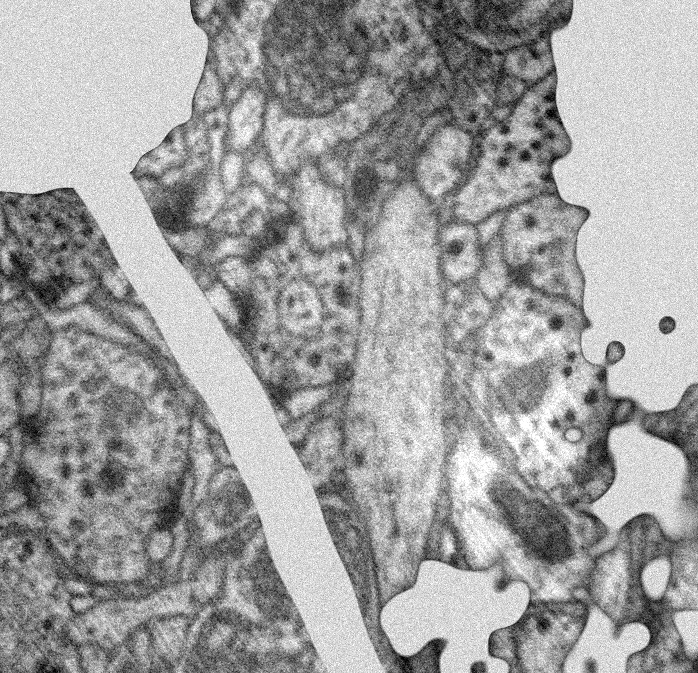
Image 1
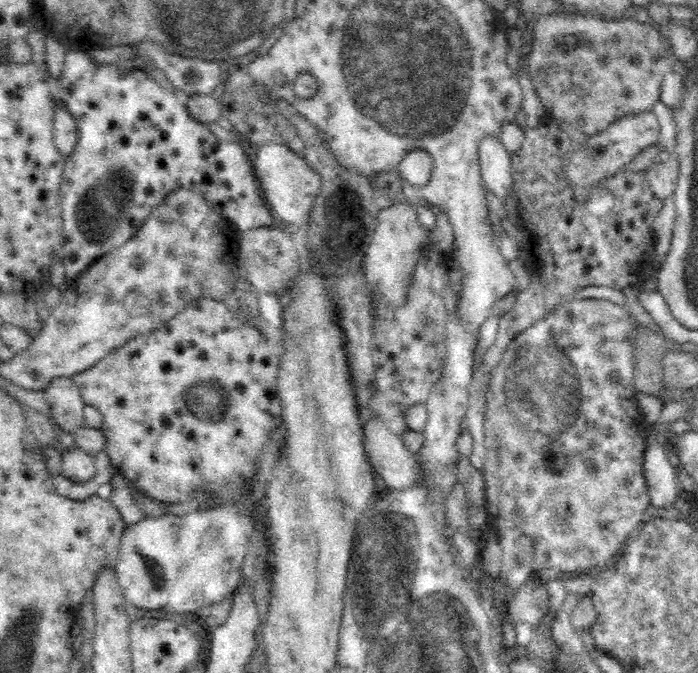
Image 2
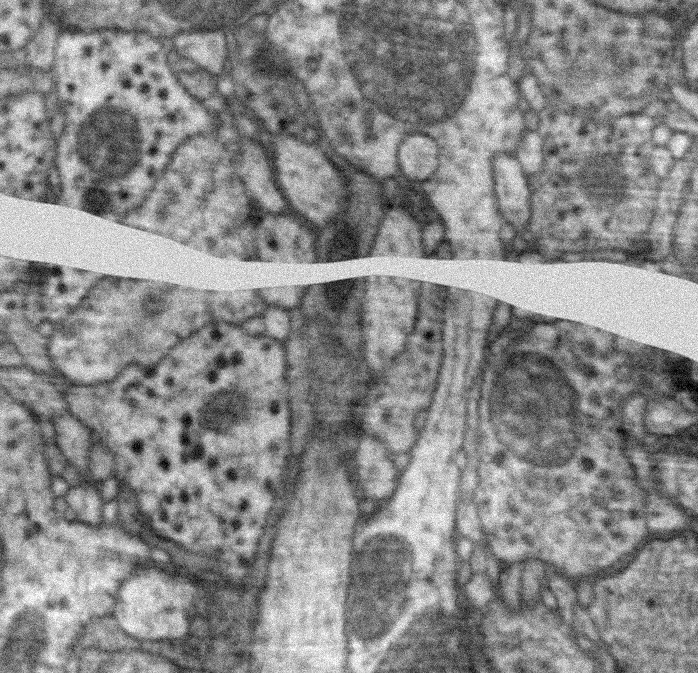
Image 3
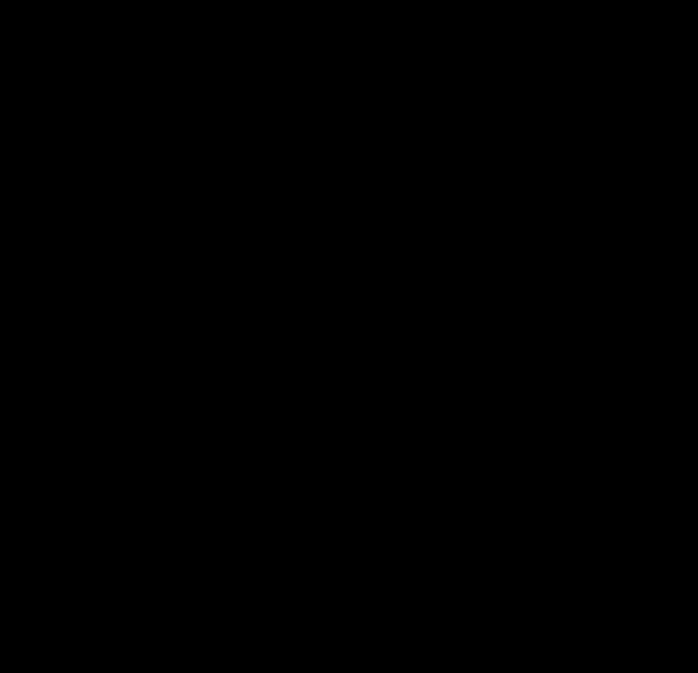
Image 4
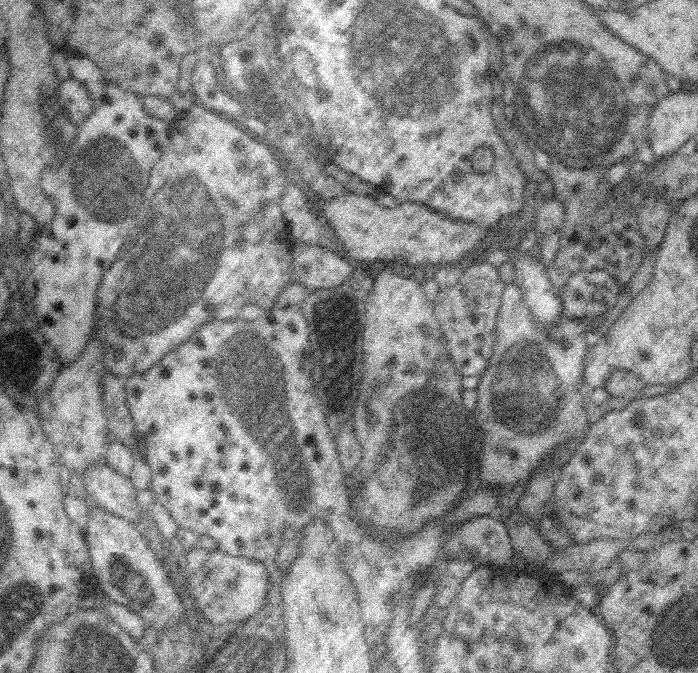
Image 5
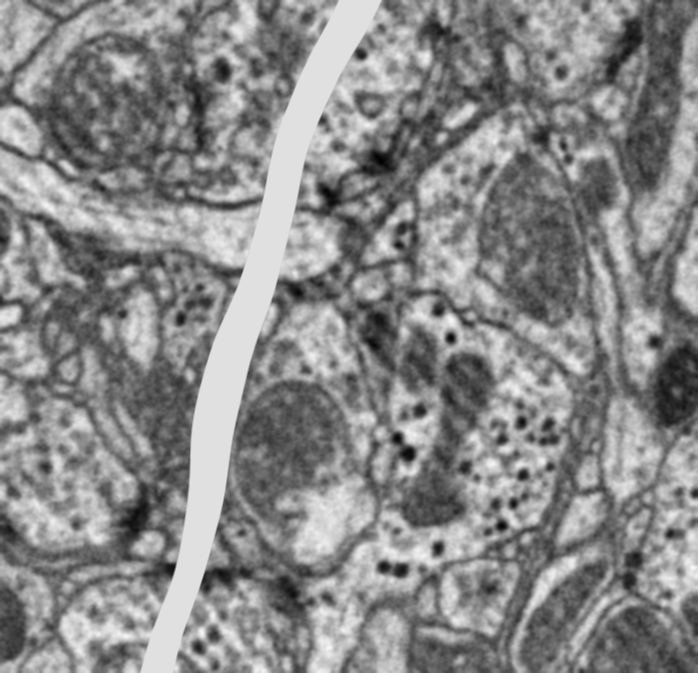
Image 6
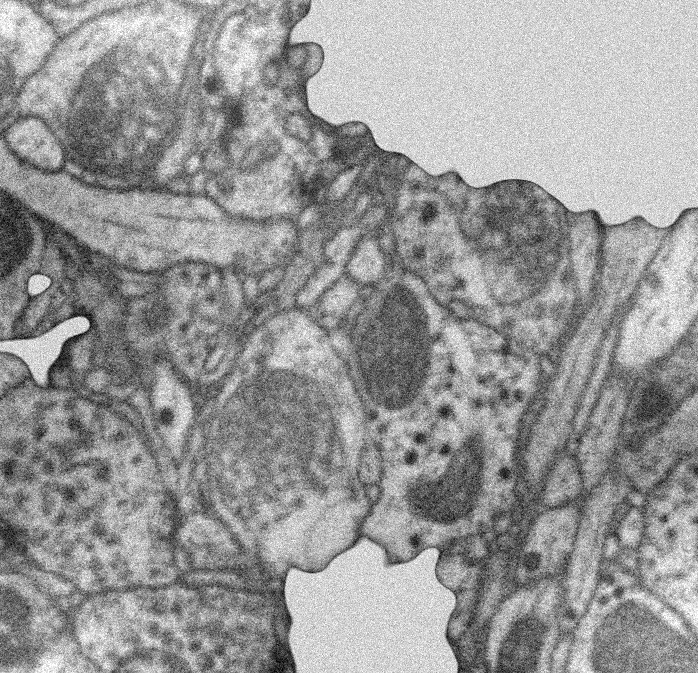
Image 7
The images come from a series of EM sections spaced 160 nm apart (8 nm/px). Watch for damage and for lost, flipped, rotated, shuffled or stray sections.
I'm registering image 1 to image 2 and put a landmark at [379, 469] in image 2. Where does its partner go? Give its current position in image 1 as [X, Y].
[340, 458]

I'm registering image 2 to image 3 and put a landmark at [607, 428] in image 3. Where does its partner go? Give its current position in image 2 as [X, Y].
[613, 397]

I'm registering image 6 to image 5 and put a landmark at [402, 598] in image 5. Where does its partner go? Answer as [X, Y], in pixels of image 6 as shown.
[303, 601]

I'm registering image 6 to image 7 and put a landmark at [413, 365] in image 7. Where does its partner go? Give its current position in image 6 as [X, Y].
[435, 372]

